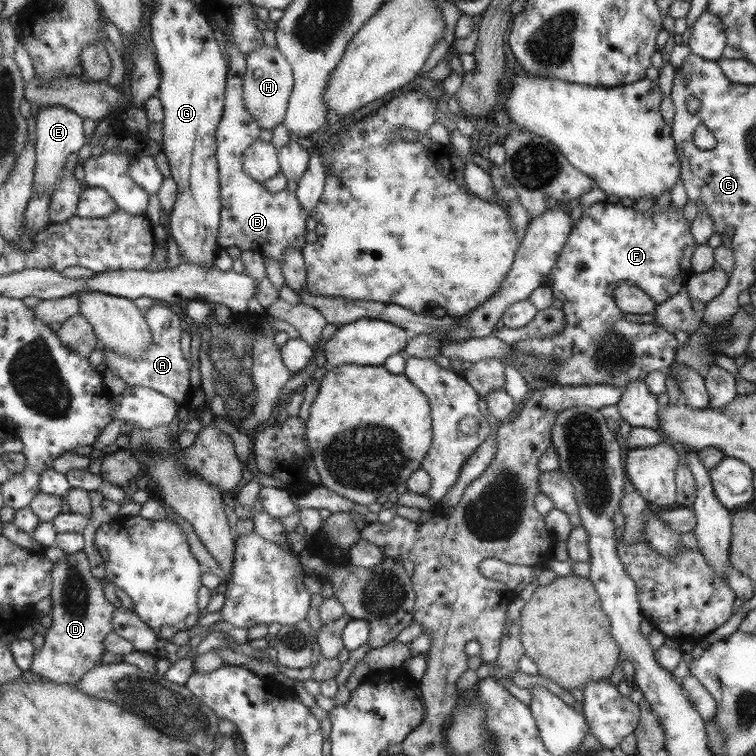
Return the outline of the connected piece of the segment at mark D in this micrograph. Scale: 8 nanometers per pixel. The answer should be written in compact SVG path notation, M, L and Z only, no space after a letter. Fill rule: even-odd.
M79 550L65 554L52 570L52 624L44 634L44 644L36 651L32 672L59 684L76 684L84 674L100 665L101 642L113 631L112 616L116 609L105 599L102 582L91 575L87 556Z

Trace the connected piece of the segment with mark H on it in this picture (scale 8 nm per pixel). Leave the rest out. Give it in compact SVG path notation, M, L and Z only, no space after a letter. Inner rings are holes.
M261 43L246 54L246 73L242 77L242 98L251 118L259 128L273 130L286 114L286 104L294 86L290 63L277 47Z

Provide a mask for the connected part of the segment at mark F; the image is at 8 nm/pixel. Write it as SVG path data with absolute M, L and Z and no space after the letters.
M605 200L582 209L581 218L572 227L554 268L549 272L552 278L551 296L563 303L564 329L539 338L522 338L512 345L523 364L543 357L553 357L556 360L556 370L550 370L546 374L531 372L535 379L551 378L559 386L604 384L618 387L619 384L626 386L634 380L643 381L643 377L653 370L666 371L674 362L678 345L673 334L661 332L661 327L657 330L645 328L643 324L623 324L621 310L614 303L613 290L619 281L625 281L642 290L658 305L684 288L686 280L692 274L690 260L697 246L690 224L685 221L681 212L682 208L675 208L673 203L657 212L651 212L651 209L637 212L632 206L625 207L619 202L607 204Z

